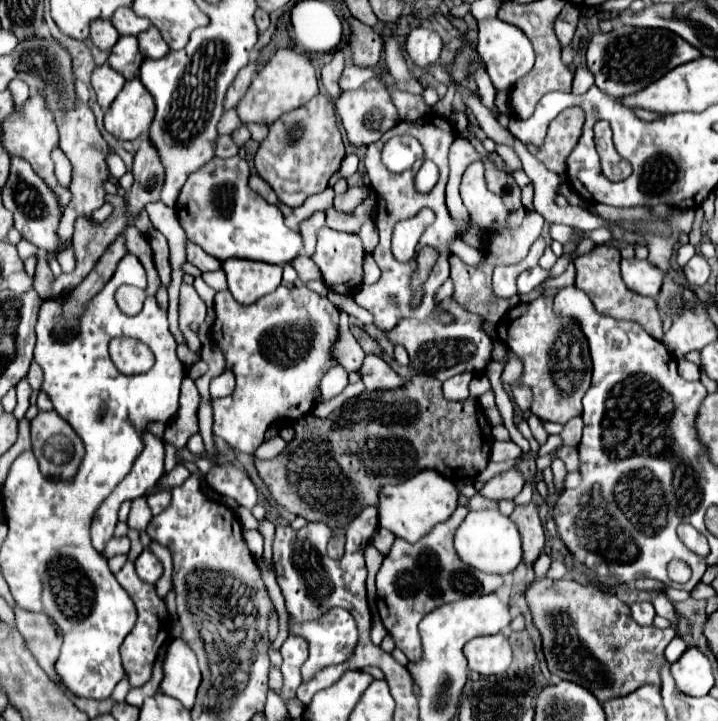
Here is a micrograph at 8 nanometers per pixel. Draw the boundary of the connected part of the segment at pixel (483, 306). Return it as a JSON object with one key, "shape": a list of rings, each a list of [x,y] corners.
{"shape":[[[452,257],[450,263],[452,263],[450,279],[454,281],[454,299],[462,307],[468,307],[468,311],[480,315],[484,321],[498,323],[508,309],[520,303],[518,295],[512,297],[510,301],[492,295],[488,265],[482,265],[484,269],[470,267],[460,257]]]}

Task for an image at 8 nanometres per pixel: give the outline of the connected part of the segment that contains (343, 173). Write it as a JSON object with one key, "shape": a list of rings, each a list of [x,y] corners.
{"shape":[[[346,155],[346,159],[342,161],[340,171],[332,175],[332,179],[330,179],[330,187],[334,187],[336,181],[340,181],[340,179],[348,179],[348,177],[352,177],[356,171],[358,171],[358,157],[356,157],[356,155]]]}

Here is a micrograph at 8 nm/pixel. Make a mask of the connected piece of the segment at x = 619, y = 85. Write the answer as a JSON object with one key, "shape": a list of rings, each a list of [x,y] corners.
{"shape":[[[618,25],[608,33],[592,35],[586,49],[586,65],[596,77],[596,87],[616,99],[648,87],[674,67],[698,57],[702,57],[702,53],[672,31],[640,29],[630,25]]]}

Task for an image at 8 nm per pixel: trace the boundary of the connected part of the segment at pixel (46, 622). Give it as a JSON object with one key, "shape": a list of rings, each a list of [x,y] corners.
{"shape":[[[18,605],[14,609],[14,615],[16,615],[16,629],[22,633],[26,647],[32,651],[32,655],[36,657],[38,665],[46,671],[46,675],[54,683],[58,683],[58,677],[54,673],[54,663],[58,659],[62,643],[58,627],[52,623],[52,619],[48,619],[48,615],[32,613],[20,609]]]}

